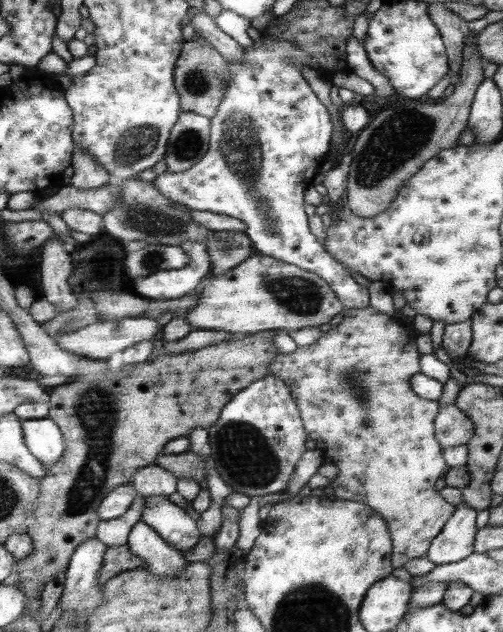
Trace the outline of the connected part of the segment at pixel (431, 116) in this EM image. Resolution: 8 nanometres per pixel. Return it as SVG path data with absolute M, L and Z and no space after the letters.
M464 29L464 47L462 48L462 68L460 69L460 81L454 85L454 91L448 96L443 97L437 101L421 101L421 102L413 102L413 100L405 100L405 110L403 110L403 104L399 104L399 106L393 106L393 108L387 108L387 110L383 110L383 112L377 112L377 116L373 118L373 120L367 121L367 124L361 129L359 132L359 136L357 136L355 140L355 144L353 144L353 149L351 150L351 162L348 166L348 170L346 172L346 179L344 182L344 190L345 190L345 210L353 213L353 216L358 216L359 218L373 218L373 216L377 216L379 213L384 212L390 207L391 202L393 202L394 198L398 194L399 189L404 185L407 179L411 178L411 175L414 172L417 172L419 168L422 167L422 164L429 160L432 156L438 153L438 151L443 151L444 149L455 148L459 144L457 141L459 140L459 134L463 132L467 126L467 121L470 116L470 104L474 99L474 92L477 90L477 86L482 82L482 70L483 70L483 58L480 57L478 53L478 48L476 47L477 42L475 42L476 36L474 39L467 36L468 30Z

